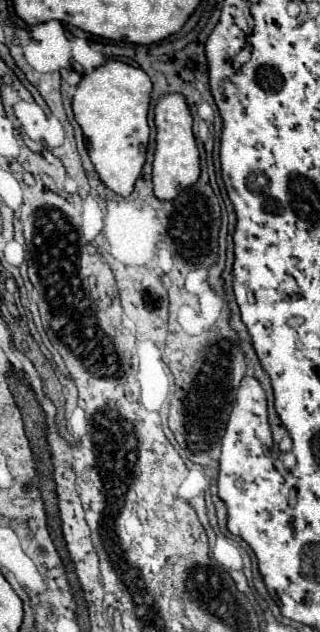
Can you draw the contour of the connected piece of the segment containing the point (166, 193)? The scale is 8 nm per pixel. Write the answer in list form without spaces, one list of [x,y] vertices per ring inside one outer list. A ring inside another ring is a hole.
[[[169,93],[161,97],[155,105],[155,155],[153,155],[153,193],[161,201],[173,201],[181,189],[193,185],[199,179],[199,151],[193,137],[193,119],[185,97],[179,93]]]

